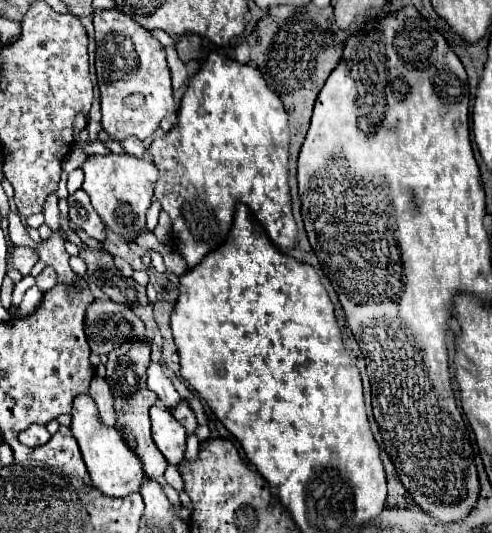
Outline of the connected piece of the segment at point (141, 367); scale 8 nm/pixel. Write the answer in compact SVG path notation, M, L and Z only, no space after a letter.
M126 342L122 344L122 348L116 348L114 352L108 354L108 376L106 382L110 384L112 396L114 396L114 410L116 410L116 430L122 434L124 442L130 446L132 452L138 454L142 466L144 466L144 474L148 480L154 480L162 486L162 490L166 492L168 500L172 502L172 506L180 506L180 498L178 492L166 484L164 480L164 470L168 466L166 458L158 452L154 440L152 440L152 432L150 432L150 420L148 420L148 410L150 406L158 400L158 396L154 396L154 392L150 392L146 388L146 368L150 364L150 344L142 344L142 342Z

